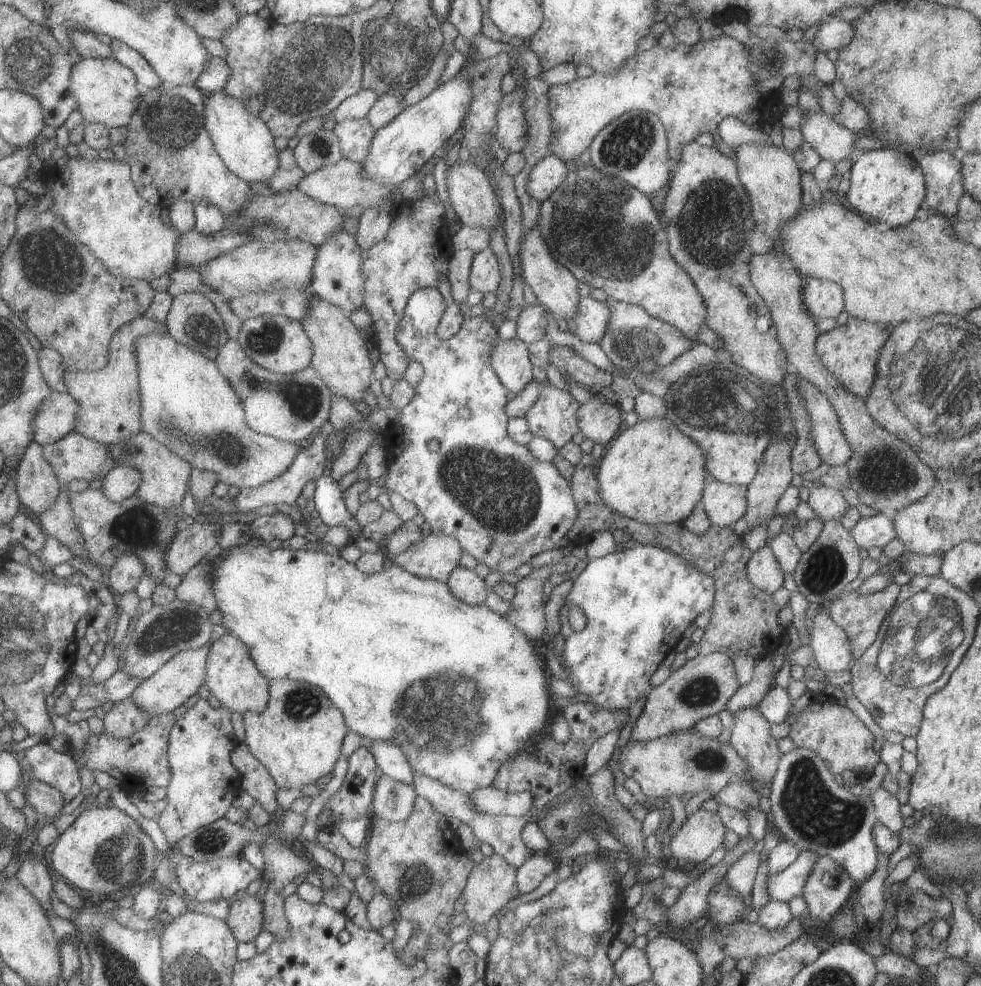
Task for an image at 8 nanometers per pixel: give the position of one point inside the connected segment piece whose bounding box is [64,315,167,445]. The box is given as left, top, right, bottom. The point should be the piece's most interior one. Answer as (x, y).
(109, 399)

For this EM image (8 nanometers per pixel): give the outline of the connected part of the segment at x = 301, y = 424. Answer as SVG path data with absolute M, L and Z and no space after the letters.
M228 339L215 361L242 402L248 426L257 433L300 443L310 434L317 433L329 420L332 391L314 367L309 365L288 375L272 372L248 358L238 339Z

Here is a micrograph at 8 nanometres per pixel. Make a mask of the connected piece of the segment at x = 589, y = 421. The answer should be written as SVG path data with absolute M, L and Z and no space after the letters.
M600 395L581 404L577 417L578 426L584 432L585 438L596 444L608 444L624 427L624 413L619 404L608 403Z

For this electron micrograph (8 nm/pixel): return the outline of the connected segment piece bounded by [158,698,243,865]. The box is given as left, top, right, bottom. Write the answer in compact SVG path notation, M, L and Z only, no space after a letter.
M200 698L176 724L169 734L168 762L172 778L165 788L167 805L160 814L159 826L166 837L171 854L166 854L170 863L177 864L180 840L189 832L224 818L234 798L242 790L240 773L232 764L231 754L237 745L231 726L232 713L226 707L213 708L206 699Z

